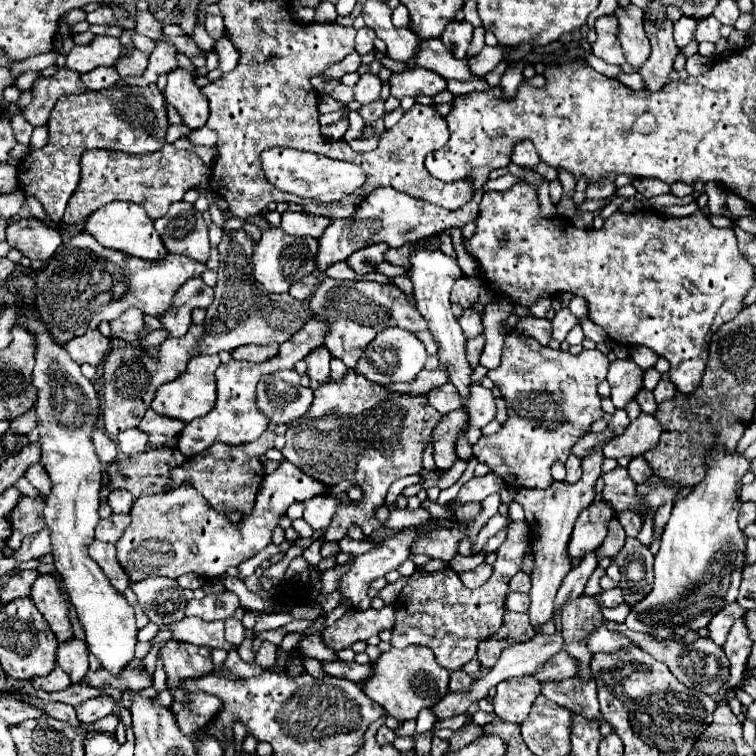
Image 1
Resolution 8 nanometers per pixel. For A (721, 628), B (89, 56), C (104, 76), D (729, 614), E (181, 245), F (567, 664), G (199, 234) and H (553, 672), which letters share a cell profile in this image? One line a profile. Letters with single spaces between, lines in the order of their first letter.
A D
B
C
E G
F H

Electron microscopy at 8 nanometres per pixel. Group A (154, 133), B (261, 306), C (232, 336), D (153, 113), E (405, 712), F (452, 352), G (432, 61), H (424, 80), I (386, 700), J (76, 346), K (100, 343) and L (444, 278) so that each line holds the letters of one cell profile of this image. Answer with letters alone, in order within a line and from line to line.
A D
B C
E I
F L
G
H
J K

